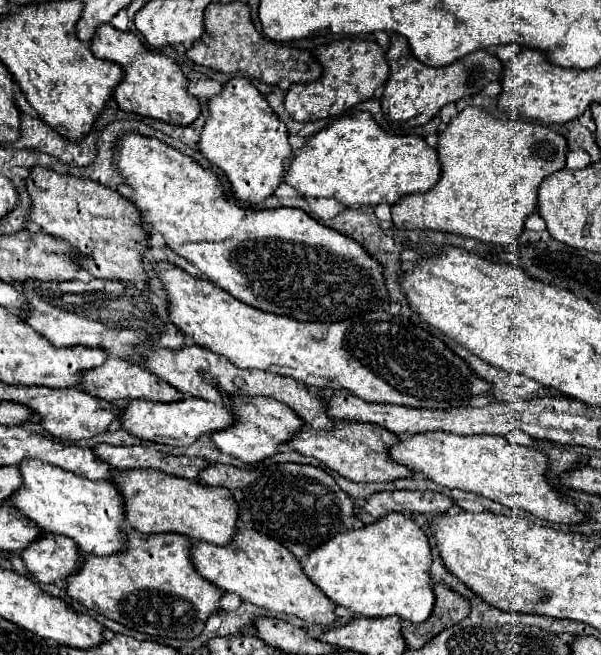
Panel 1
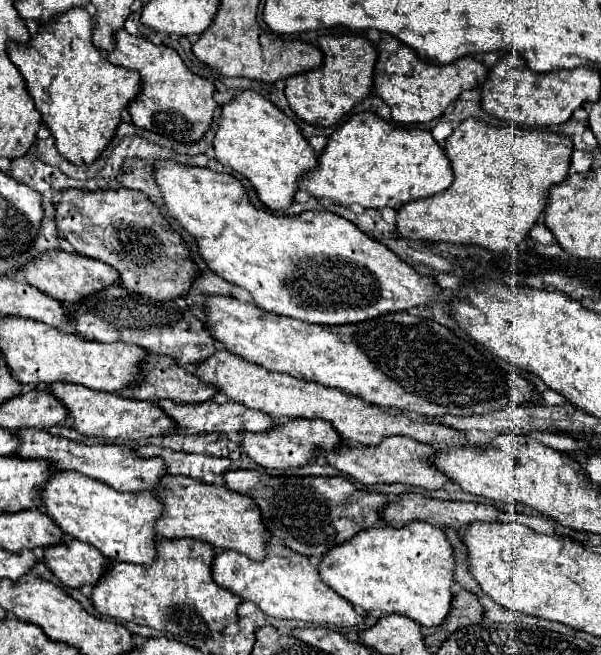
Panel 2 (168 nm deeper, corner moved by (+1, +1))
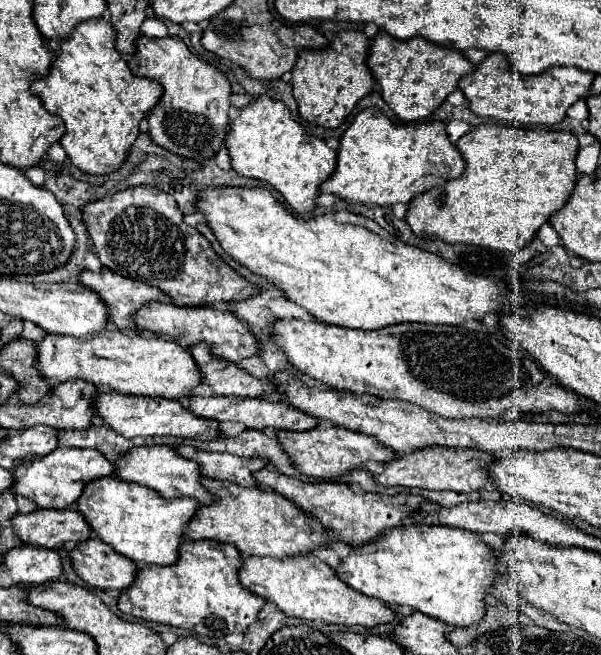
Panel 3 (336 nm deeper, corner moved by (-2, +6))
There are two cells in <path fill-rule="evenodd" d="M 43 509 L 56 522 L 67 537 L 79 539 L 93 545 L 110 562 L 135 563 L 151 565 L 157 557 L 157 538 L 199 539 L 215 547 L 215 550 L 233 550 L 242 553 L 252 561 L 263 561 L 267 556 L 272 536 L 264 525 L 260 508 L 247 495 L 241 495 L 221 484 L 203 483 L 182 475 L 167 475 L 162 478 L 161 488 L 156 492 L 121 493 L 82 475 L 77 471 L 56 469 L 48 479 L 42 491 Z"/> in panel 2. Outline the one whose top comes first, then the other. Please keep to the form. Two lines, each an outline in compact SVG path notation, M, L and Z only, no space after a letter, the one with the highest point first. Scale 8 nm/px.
M56 469L48 479L48 483L42 491L43 509L49 517L56 522L67 537L79 539L84 543L93 545L110 562L135 563L135 565L151 565L157 557L156 521L163 515L162 501L155 496L155 492L121 493L116 489L105 485L102 481L96 481L82 475L77 471Z
M167 475L162 478L161 488L155 496L162 501L163 515L156 521L159 538L199 539L215 547L215 550L233 550L252 561L263 561L267 556L272 536L264 525L260 508L247 495L241 495L221 484L203 483L182 475Z

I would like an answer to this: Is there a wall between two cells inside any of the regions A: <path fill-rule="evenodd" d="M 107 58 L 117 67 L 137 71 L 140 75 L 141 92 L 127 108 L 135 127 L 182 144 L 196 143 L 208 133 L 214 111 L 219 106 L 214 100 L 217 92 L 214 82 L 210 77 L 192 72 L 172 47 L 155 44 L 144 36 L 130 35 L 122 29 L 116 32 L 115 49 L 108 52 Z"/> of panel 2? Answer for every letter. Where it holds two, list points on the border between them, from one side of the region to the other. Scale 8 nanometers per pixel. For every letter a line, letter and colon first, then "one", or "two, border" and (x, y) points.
A: one

